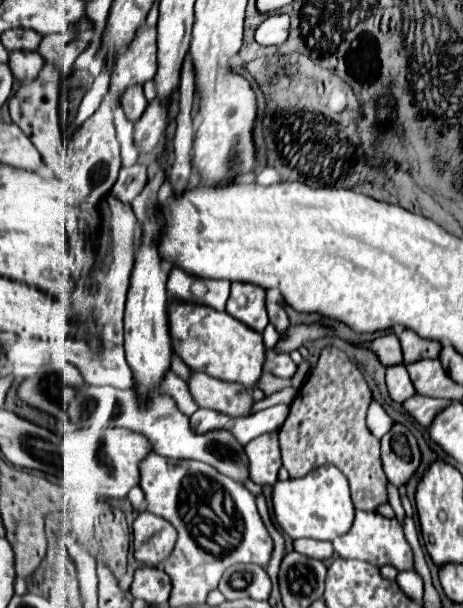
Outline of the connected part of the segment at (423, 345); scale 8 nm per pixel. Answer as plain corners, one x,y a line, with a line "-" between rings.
404,330
400,334
400,344
404,352
404,364
418,362
422,358
438,358
440,348
442,348
440,342
420,338
414,330

